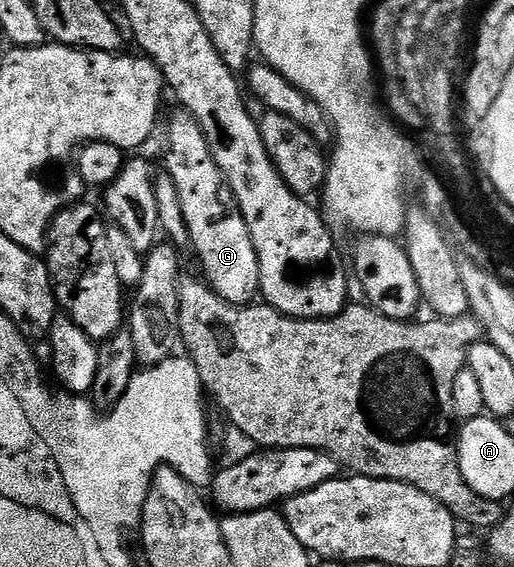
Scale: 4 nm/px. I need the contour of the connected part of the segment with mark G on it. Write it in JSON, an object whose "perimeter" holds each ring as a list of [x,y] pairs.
{"perimeter":[[[185,110],[179,112],[169,124],[169,153],[165,156],[163,168],[171,174],[171,178],[175,178],[175,190],[179,190],[179,206],[183,206],[183,218],[187,222],[192,251],[197,251],[197,260],[205,271],[204,279],[214,292],[232,304],[248,305],[258,295],[261,279],[259,278],[259,258],[255,254],[255,246],[247,230],[245,215],[241,213],[236,198],[233,197],[231,189],[225,182],[224,174],[220,172],[215,158],[212,157],[208,140],[199,122],[189,112]]]}

